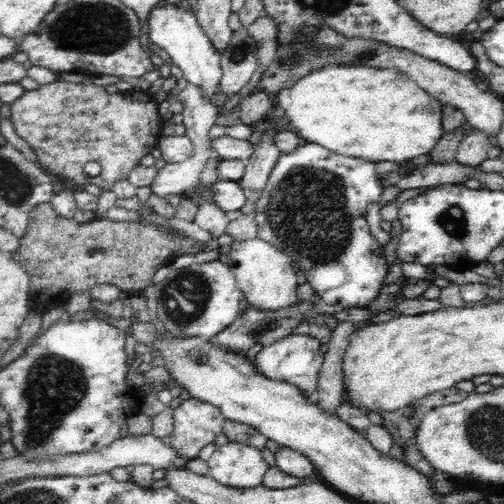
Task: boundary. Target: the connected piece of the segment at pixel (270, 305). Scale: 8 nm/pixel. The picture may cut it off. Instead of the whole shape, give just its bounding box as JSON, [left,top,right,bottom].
[227,237,298,312]

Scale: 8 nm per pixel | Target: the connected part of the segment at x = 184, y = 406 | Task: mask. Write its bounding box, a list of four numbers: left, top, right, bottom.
[172,398,226,459]

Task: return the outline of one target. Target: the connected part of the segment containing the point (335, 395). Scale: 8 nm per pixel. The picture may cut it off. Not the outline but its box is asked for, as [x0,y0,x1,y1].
[318,322,356,412]

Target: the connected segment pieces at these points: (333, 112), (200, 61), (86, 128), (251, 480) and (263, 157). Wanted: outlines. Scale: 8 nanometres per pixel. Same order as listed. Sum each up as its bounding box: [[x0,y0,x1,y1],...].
[[285,65,444,163],[148,3,232,112],[9,79,165,191],[207,439,268,488],[237,131,281,193]]

